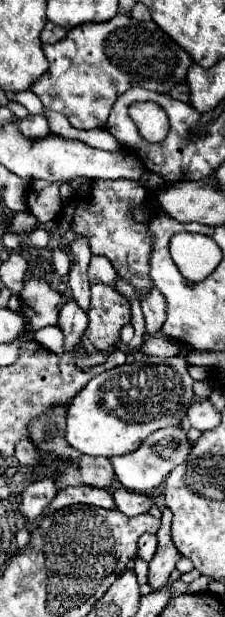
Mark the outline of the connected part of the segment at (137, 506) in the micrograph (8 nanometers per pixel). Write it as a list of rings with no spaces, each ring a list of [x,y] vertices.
[[[119,487],[115,489],[113,493],[113,501],[115,501],[115,507],[125,513],[125,515],[139,515],[139,513],[147,513],[151,507],[153,507],[153,499],[147,497],[147,495],[141,495],[141,493],[133,493],[125,487]]]

